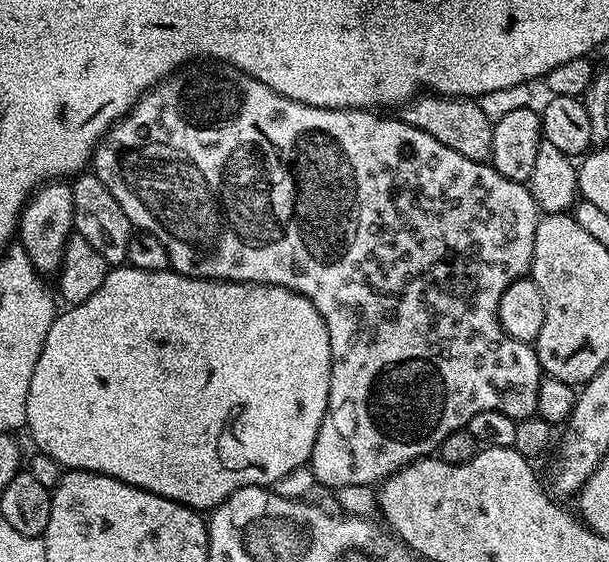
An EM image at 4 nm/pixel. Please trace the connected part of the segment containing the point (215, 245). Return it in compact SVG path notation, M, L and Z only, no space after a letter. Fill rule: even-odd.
M203 60L198 64L188 64L176 70L174 74L163 79L158 86L147 91L124 118L120 118L107 129L107 133L99 139L93 155L93 173L101 180L101 184L105 184L105 188L109 188L109 192L113 192L113 200L117 200L117 204L121 204L121 212L125 212L125 216L129 216L131 225L136 231L149 232L153 236L157 236L157 240L161 240L161 244L165 244L165 252L169 252L172 270L190 278L216 278L218 282L260 282L270 286L289 288L308 298L313 304L313 308L317 308L317 312L321 312L321 316L325 320L325 328L329 328L331 375L329 376L327 411L321 420L317 440L313 444L309 471L311 470L312 476L321 485L331 486L331 488L345 485L374 487L376 484L386 482L400 470L404 470L411 462L434 455L438 451L441 440L445 440L445 436L449 436L449 432L457 432L467 427L469 420L473 420L473 416L477 416L477 412L496 410L505 412L510 418L516 420L532 417L537 408L537 390L541 377L539 357L535 354L534 345L530 342L513 340L513 336L506 334L499 323L499 301L505 288L509 288L509 284L524 277L531 268L533 236L541 217L541 211L535 204L535 197L524 183L505 180L505 176L498 174L487 162L469 160L469 156L461 156L461 152L453 152L453 148L445 148L445 144L441 144L441 140L433 140L433 136L429 136L429 132L421 132L421 128L413 128L404 122L402 117L382 118L379 114L382 113L369 110L330 110L301 104L297 100L289 100L285 96L273 92L273 88L261 84L261 80L257 80L252 74L241 72L237 68L228 66L225 62Z

